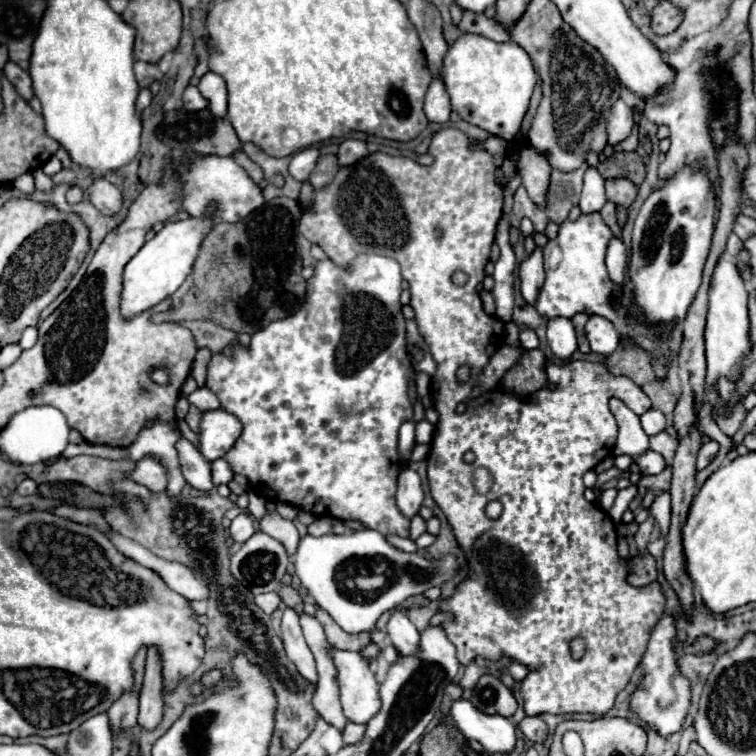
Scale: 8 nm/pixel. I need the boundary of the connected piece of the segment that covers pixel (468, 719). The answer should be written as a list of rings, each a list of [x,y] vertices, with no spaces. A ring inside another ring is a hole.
[[[456,700],[450,708],[450,718],[468,740],[480,742],[486,752],[512,752],[516,746],[514,724],[504,716],[480,712],[470,700]]]

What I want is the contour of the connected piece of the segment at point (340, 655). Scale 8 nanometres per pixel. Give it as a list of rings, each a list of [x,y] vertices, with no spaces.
[[[330,650],[340,684],[340,700],[344,716],[356,724],[368,724],[368,720],[380,710],[378,682],[368,662],[358,652]]]

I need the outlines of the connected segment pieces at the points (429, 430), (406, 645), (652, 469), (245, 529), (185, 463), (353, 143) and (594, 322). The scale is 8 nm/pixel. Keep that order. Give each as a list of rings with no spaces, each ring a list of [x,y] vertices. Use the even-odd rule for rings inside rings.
[[[426,420],[418,422],[415,427],[415,440],[418,444],[430,444],[432,442],[432,434],[434,434],[434,426]]]
[[[396,608],[390,614],[390,620],[388,620],[386,630],[388,630],[388,634],[392,638],[392,644],[396,646],[398,654],[410,656],[410,654],[416,654],[418,652],[420,632],[416,630],[416,626],[408,620],[408,616],[400,608]]]
[[[646,450],[644,454],[640,454],[640,458],[634,458],[634,462],[638,464],[642,474],[660,474],[666,466],[664,458],[654,450]]]
[[[238,514],[234,520],[232,520],[232,526],[230,526],[230,536],[236,540],[236,542],[246,542],[252,534],[254,534],[254,524],[252,524],[252,516],[250,514]]]
[[[180,436],[180,440],[176,442],[176,450],[178,450],[180,468],[182,468],[186,482],[190,486],[194,486],[196,490],[202,490],[202,492],[212,490],[214,484],[212,484],[210,462],[204,460],[202,454],[184,436]]]
[[[344,140],[338,146],[338,164],[350,166],[368,154],[364,140]]]
[[[592,314],[586,322],[586,338],[590,342],[592,352],[602,356],[610,356],[620,344],[620,334],[612,326],[612,322],[596,314]]]

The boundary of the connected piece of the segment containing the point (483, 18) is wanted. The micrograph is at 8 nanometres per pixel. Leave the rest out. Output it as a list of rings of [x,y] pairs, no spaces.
[[[466,10],[458,26],[460,26],[462,32],[480,34],[480,36],[486,36],[486,38],[490,38],[494,42],[508,42],[510,40],[506,28],[500,26],[500,22],[496,22],[494,14],[488,14],[488,12],[476,14],[476,12]]]

